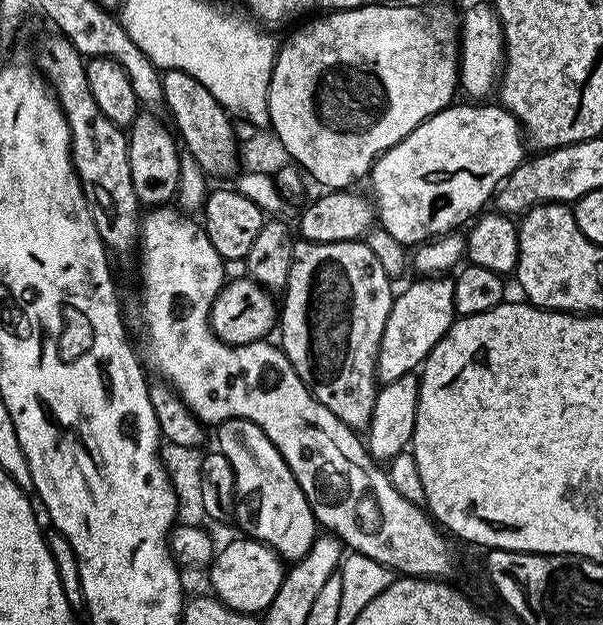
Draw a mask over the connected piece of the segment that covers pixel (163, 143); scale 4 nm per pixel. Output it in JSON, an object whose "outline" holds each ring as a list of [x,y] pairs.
{"outline":[[[157,113],[138,114],[133,126],[127,131],[129,160],[131,161],[131,185],[135,185],[135,197],[138,204],[149,209],[172,204],[179,185],[179,169],[183,151],[179,146],[178,136],[174,134],[166,120],[165,124],[160,119],[161,117]]]}

